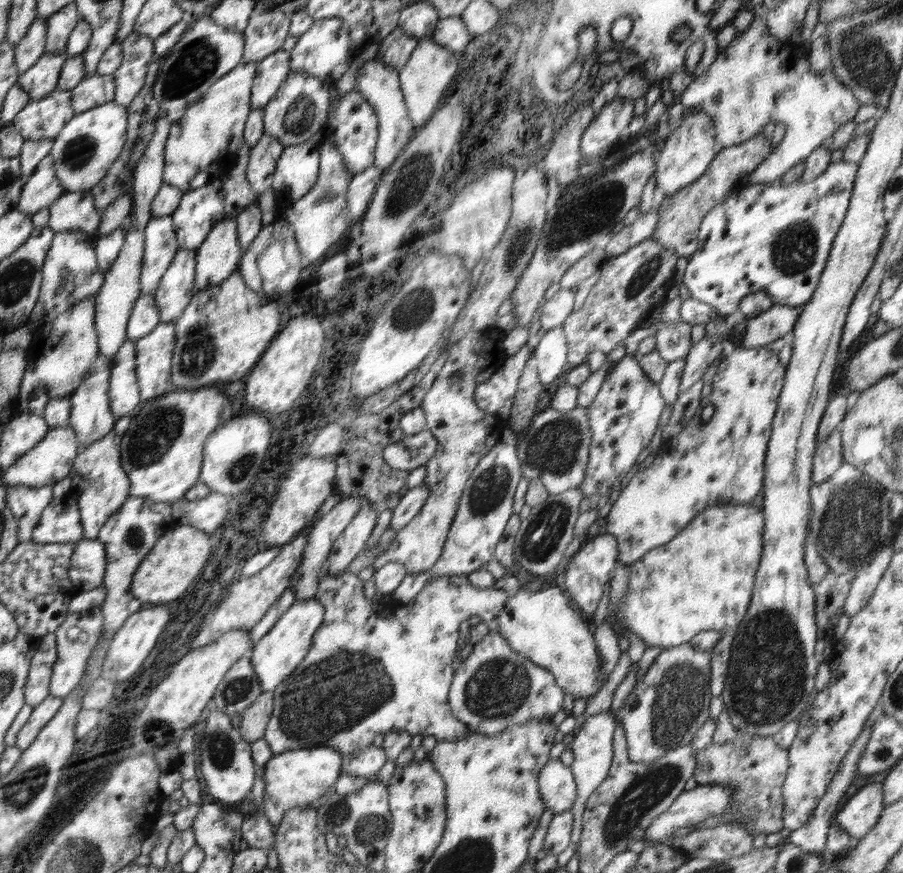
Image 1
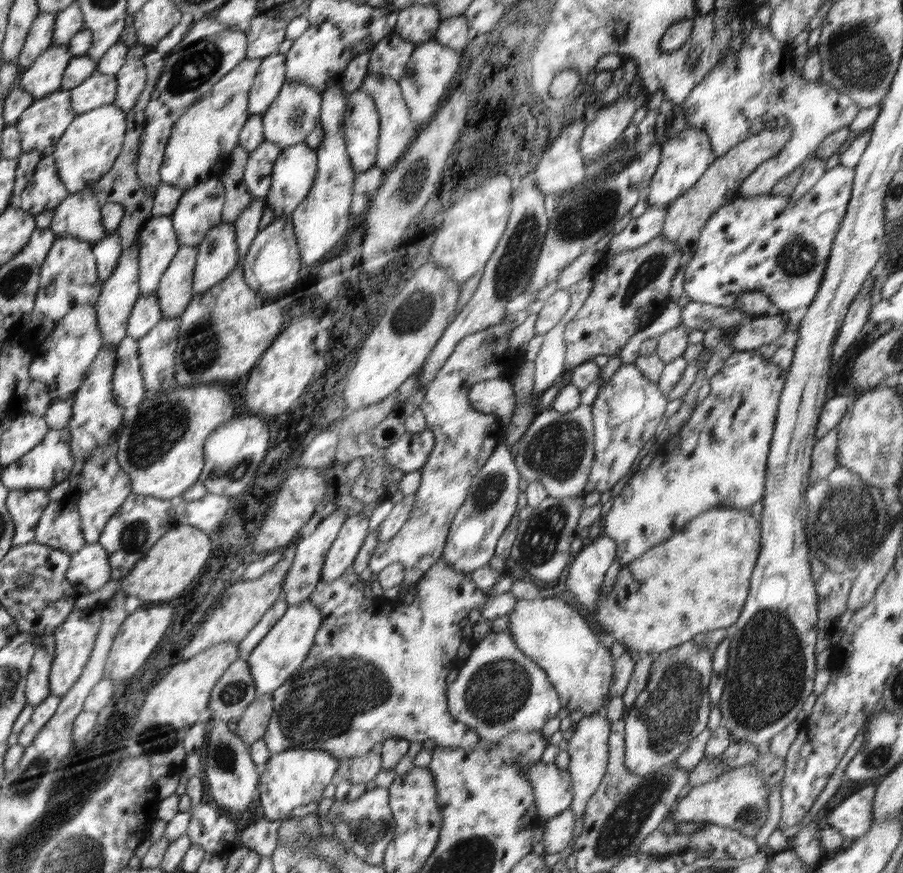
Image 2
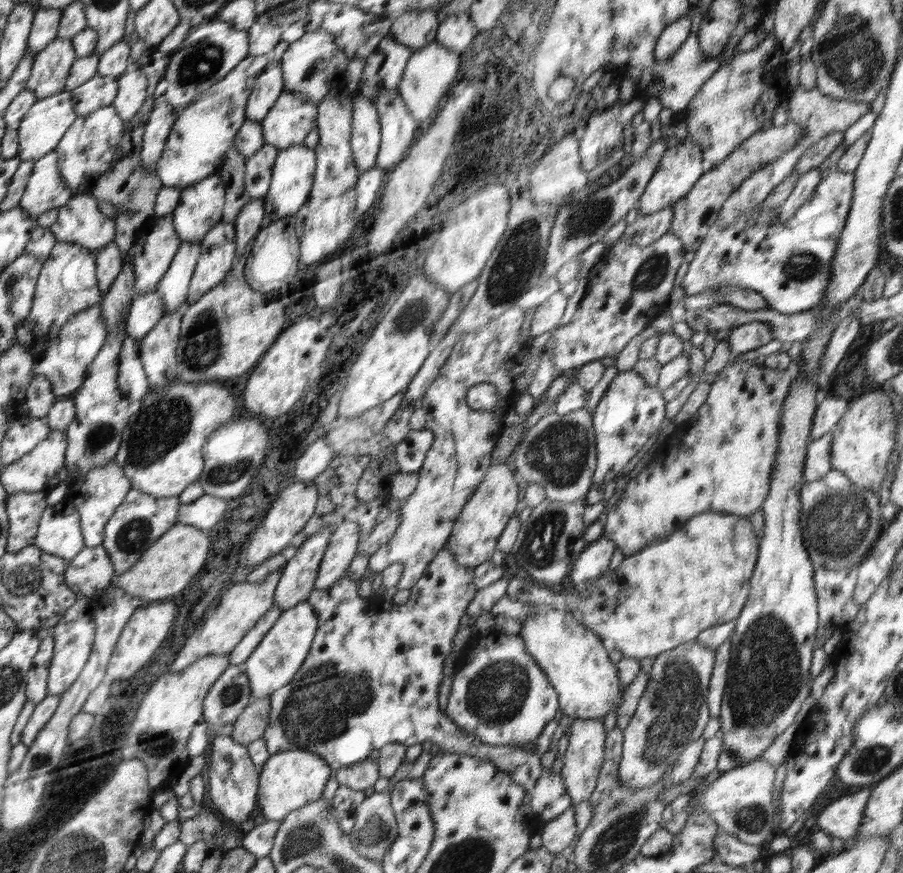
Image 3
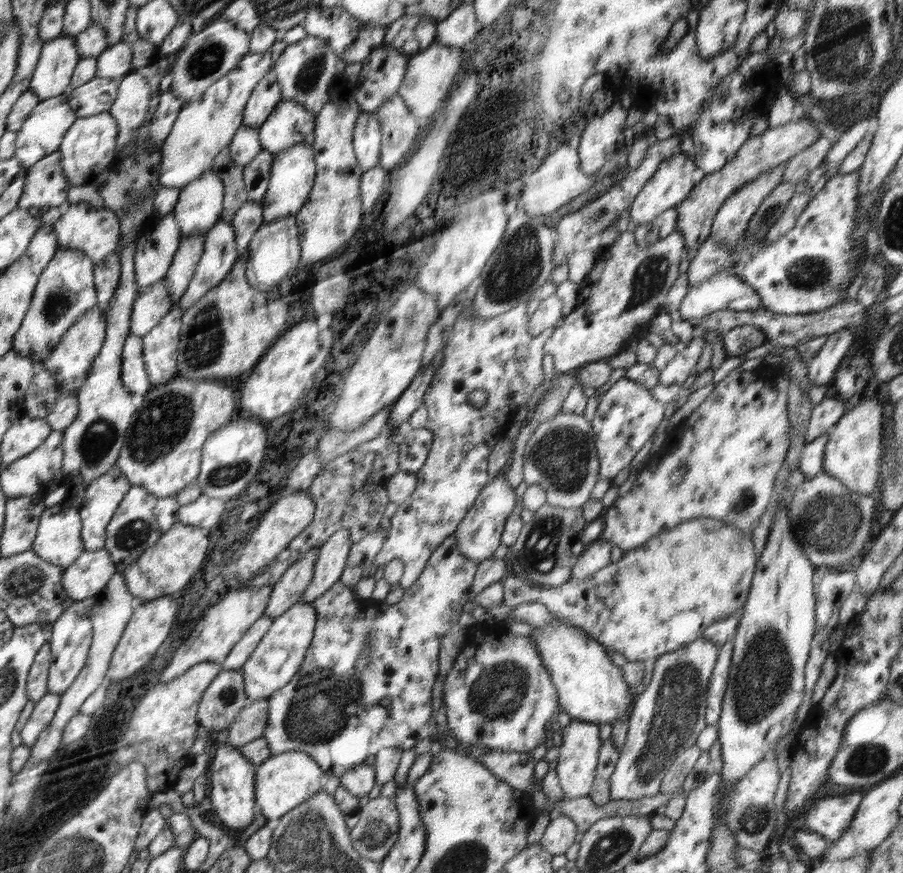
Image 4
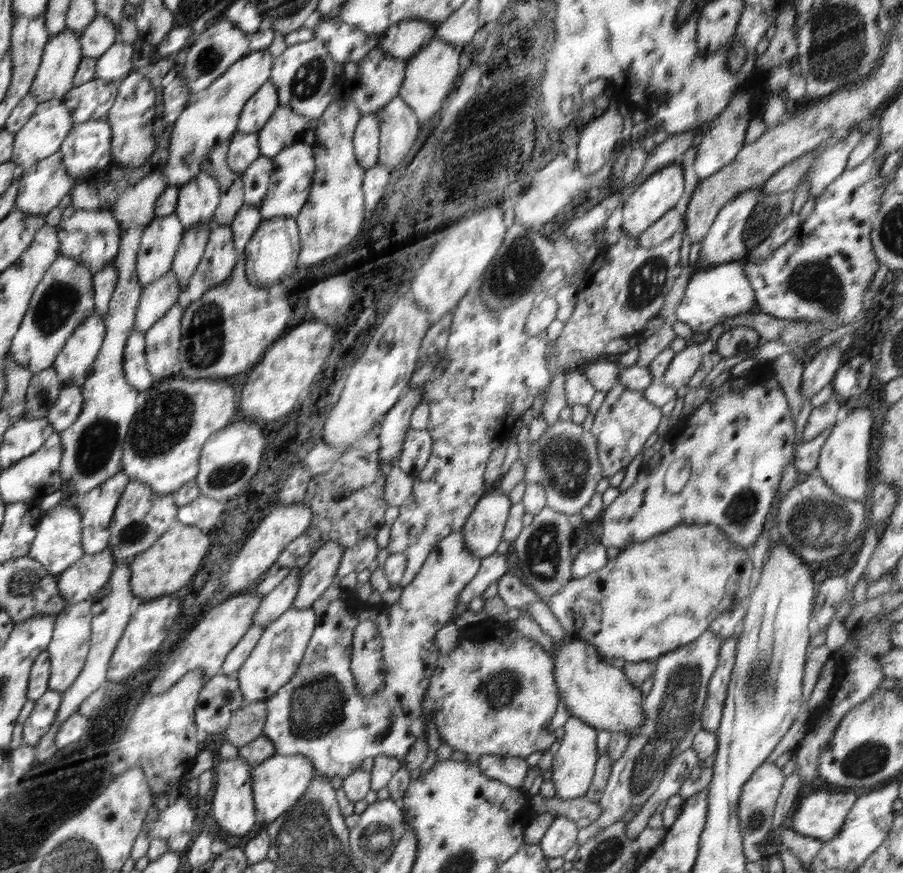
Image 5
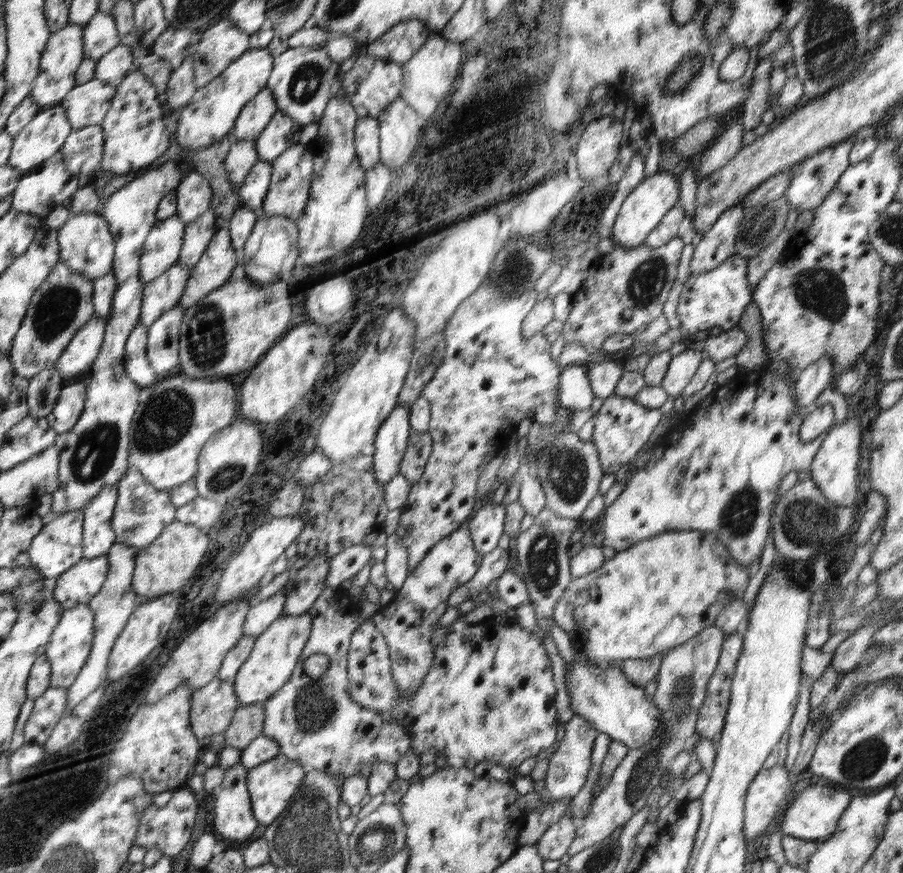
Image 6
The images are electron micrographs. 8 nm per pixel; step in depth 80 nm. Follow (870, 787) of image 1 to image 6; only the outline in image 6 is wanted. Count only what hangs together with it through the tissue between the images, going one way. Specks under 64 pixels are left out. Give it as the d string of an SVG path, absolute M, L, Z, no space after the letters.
M805 786L802 788L801 793L790 801L787 809L783 812L780 818L782 824L780 824L779 830L784 835L805 840L828 840L835 831L840 815L850 804L854 795L842 792L842 790L838 792L838 789L835 790L834 788L824 788L824 786Z

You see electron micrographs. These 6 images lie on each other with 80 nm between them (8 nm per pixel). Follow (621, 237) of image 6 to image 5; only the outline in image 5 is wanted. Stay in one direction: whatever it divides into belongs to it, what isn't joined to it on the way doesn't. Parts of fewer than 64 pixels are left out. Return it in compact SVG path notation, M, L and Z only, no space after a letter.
M669 164L665 169L650 175L635 191L627 198L621 206L622 209L622 230L623 235L630 237L640 237L640 232L644 232L652 226L659 218L662 218L680 199L688 186L684 180L684 169L681 164Z

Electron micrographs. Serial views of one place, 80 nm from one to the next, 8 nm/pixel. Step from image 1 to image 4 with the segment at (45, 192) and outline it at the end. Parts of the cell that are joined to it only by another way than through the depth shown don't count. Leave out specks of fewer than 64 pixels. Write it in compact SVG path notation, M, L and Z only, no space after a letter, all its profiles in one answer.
M54 151L28 167L24 188L17 207L40 217L50 208L67 205L67 194L72 187L64 176L60 151Z

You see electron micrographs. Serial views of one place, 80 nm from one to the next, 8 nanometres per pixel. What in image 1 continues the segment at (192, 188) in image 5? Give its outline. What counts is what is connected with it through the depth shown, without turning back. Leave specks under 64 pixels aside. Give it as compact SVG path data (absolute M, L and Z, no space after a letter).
M221 178L183 193L179 208L171 215L182 250L200 247L211 228L226 218L226 193Z

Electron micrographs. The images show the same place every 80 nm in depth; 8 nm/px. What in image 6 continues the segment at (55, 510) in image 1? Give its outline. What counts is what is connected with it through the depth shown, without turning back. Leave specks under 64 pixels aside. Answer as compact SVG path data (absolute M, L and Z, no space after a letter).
M83 512L64 513L45 523L42 531L35 536L29 551L31 564L39 569L44 577L56 578L83 558Z

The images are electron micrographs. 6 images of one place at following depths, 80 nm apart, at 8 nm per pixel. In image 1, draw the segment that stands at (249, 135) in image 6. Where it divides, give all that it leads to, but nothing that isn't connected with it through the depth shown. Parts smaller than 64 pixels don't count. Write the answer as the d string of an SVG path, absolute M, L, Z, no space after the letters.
M282 48L256 61L256 76L251 88L251 110L264 108L276 94L280 85L291 72L290 55Z

